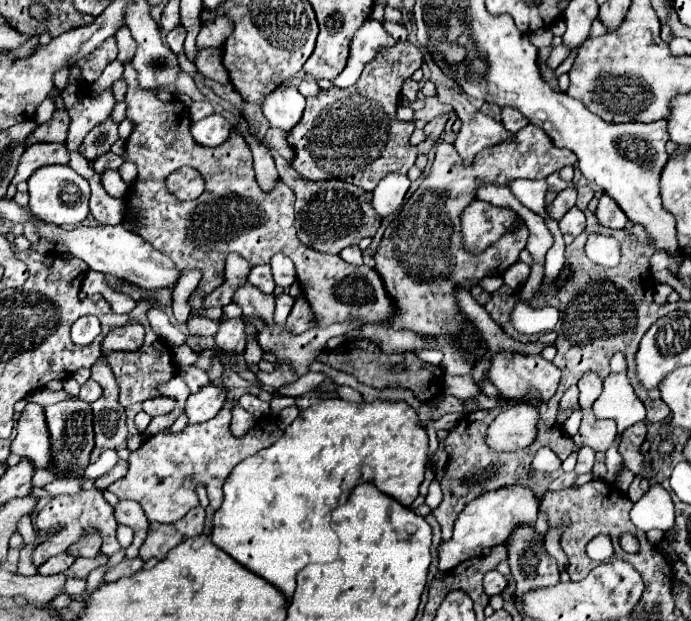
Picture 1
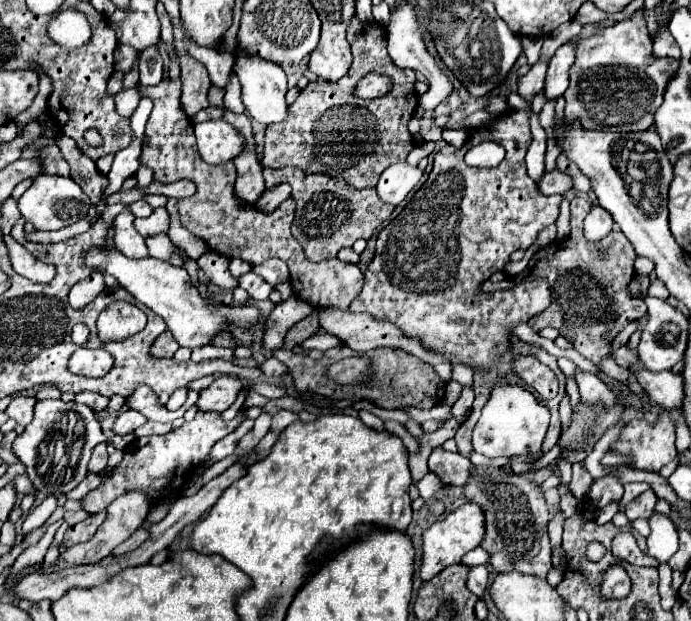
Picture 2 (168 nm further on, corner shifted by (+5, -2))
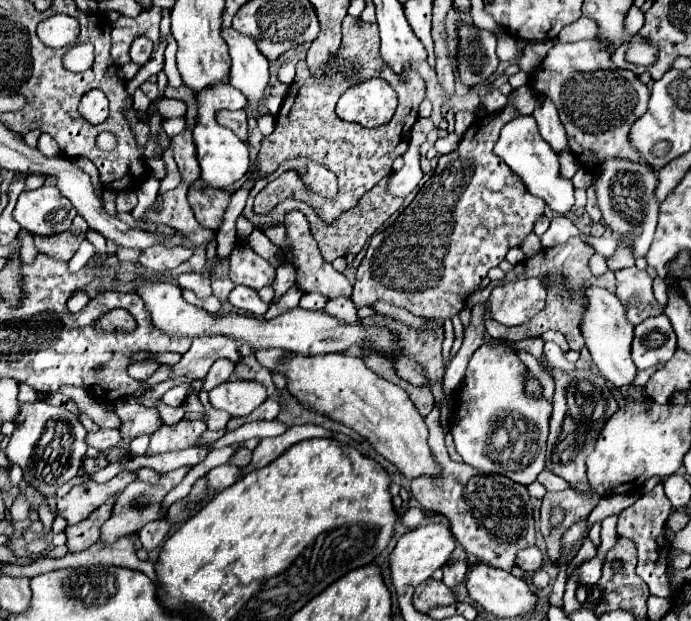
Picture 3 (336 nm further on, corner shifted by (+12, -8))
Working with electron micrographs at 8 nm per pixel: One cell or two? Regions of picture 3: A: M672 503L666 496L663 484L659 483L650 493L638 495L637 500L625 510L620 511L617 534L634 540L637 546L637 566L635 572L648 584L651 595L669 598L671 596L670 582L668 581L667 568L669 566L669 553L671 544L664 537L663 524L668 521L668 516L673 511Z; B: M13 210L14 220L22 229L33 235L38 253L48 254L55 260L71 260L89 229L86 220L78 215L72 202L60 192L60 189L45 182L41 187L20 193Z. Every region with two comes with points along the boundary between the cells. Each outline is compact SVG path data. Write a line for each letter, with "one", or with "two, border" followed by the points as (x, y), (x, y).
A: one
B: two, border (77, 214), (71, 221), (70, 226), (63, 231), (51, 235), (33, 235)

